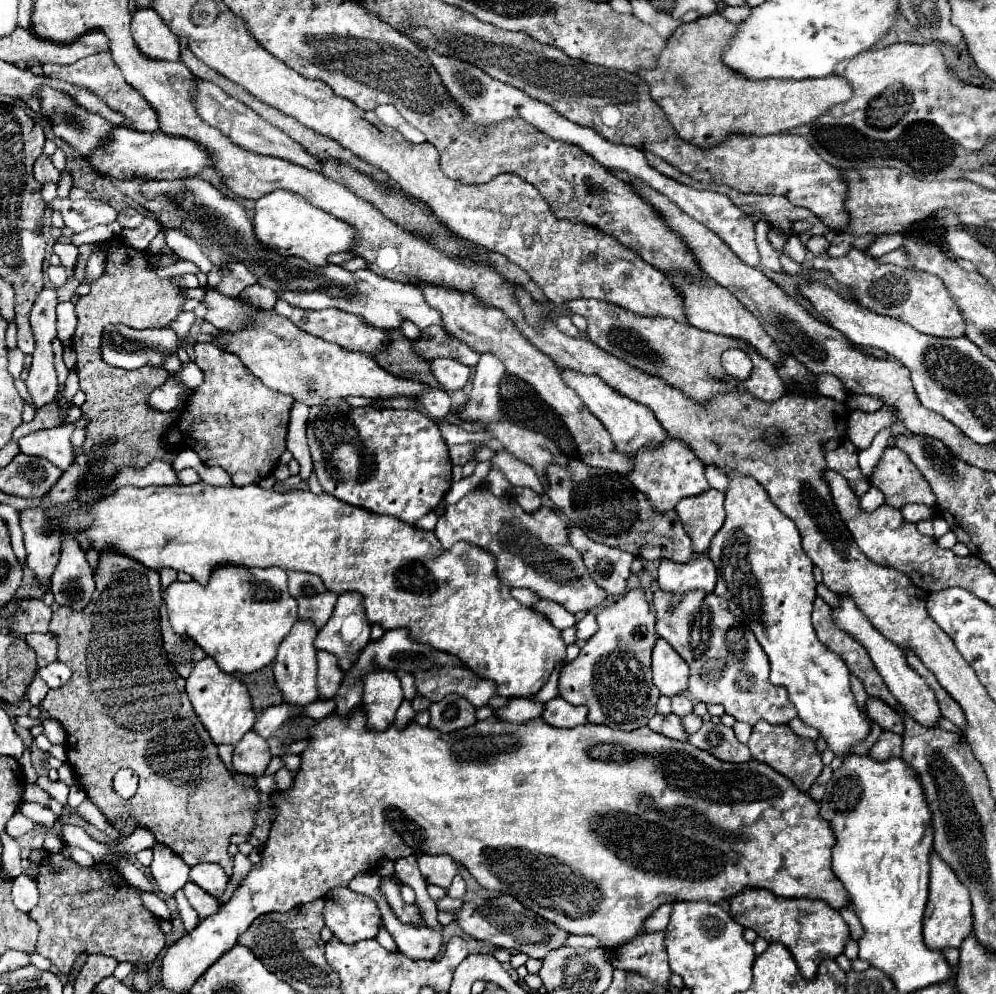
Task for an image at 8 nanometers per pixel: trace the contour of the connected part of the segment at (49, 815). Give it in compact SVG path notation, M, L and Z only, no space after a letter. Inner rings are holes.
M27 802L27 804L21 804L19 808L21 814L25 814L27 818L35 820L48 828L53 828L57 822L57 817L49 808L41 806L41 804L33 804L33 802Z

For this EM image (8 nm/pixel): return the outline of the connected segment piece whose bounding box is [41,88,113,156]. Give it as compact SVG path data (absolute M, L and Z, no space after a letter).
M51 88L43 90L41 108L53 124L53 134L77 148L81 156L89 154L93 146L99 146L105 140L105 134L113 130L111 122L105 122L101 116L87 112L85 108L77 106L67 94Z

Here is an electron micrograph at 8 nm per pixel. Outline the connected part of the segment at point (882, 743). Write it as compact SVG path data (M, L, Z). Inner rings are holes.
M883 732L881 738L873 744L873 748L869 750L869 756L875 760L889 760L893 756L901 754L901 736L893 734L893 732Z

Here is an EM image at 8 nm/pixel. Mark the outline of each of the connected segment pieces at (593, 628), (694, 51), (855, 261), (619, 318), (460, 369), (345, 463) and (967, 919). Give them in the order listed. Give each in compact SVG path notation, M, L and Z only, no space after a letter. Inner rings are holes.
M587 612L587 616L583 618L583 620L579 620L577 624L575 624L575 628L577 628L577 640L589 640L595 632L597 632L597 620L595 620L595 614L591 614L591 612Z
M719 14L703 16L695 22L681 24L669 38L665 50L657 60L655 70L637 70L637 76L649 84L649 96L663 108L671 126L677 130L679 138L699 146L713 148L721 144L731 134L741 136L765 136L775 132L787 132L789 128L803 126L815 122L823 112L827 112L835 104L843 104L853 96L851 86L841 76L825 76L825 78L807 78L807 80L745 80L737 72L729 70L721 62L723 46L729 44L731 34L737 30L737 24L727 22Z
M851 250L847 256L840 258L817 256L812 260L812 267L831 272L839 280L839 284L847 286L867 310L899 318L921 334L935 334L941 338L955 338L965 334L965 322L961 312L957 310L943 282L933 274L907 270L893 264L877 264L877 260L863 250Z
M573 300L567 302L567 308L587 320L587 336L593 344L625 360L627 364L645 370L647 374L667 380L671 386L683 390L689 398L697 402L705 402L713 394L723 394L729 390L749 390L755 398L765 402L773 402L785 394L785 384L781 382L777 368L769 360L765 360L765 356L757 354L753 346L741 342L739 338L697 330L691 324L681 326L681 322L673 322L673 318L639 316L605 300ZM729 348L741 348L749 352L753 360L753 372L745 382L729 378L721 366L721 354Z
M439 358L431 362L431 370L433 376L437 378L437 382L445 388L445 390L459 390L467 384L469 376L471 376L471 368L457 362L457 360L449 360L449 358Z
M325 400L309 412L307 442L315 474L327 494L373 514L395 516L409 526L413 526L427 512L435 510L451 486L451 460L447 444L439 434L439 426L419 410L373 406L353 408L345 400Z
M933 852L931 856L931 890L929 890L929 902L925 908L925 920L923 920L923 938L927 948L959 948L961 942L971 934L973 930L973 918L971 918L971 900L969 890L957 880L953 870Z

